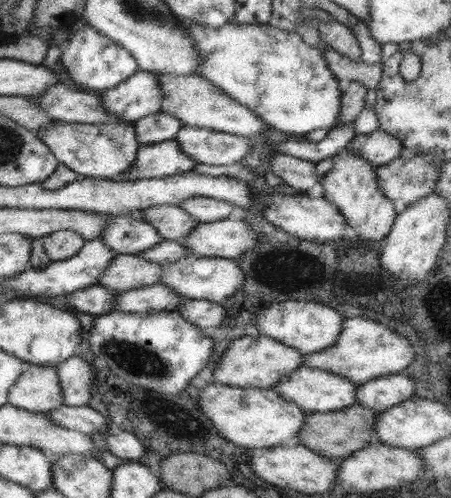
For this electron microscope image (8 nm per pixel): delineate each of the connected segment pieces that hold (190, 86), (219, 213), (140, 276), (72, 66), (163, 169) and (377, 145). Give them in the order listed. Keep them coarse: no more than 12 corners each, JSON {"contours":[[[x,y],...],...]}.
{"contours":[[[154,72],[183,127],[258,137],[271,129],[202,75]],[[217,198],[180,202],[199,223],[226,220],[235,205]],[[117,253],[98,284],[124,292],[160,283],[163,264]],[[89,25],[61,42],[62,65],[97,93],[139,69]],[[176,139],[142,143],[132,170],[112,180],[188,172],[198,161]],[[380,128],[354,136],[348,147],[374,167],[407,150]]]}

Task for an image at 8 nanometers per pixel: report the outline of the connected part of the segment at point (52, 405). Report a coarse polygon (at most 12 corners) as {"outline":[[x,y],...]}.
{"outline":[[26,363],[8,404],[35,413],[64,405],[56,367]]}

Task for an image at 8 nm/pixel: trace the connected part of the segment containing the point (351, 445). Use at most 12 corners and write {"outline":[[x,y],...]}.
{"outline":[[380,411],[306,414],[296,443],[342,460],[377,442]]}

